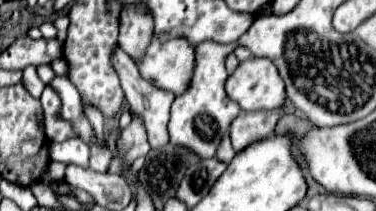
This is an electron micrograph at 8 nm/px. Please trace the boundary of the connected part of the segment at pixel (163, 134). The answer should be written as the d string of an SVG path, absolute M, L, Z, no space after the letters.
M117 48L115 54L113 54L113 66L115 66L115 70L121 78L121 88L125 92L127 102L129 102L129 108L133 112L139 112L139 116L145 122L151 148L163 148L169 142L167 124L169 124L169 108L171 108L171 102L173 102L171 92L163 92L163 88L155 88L155 84L147 84L147 80L141 78L141 74L139 74L137 66L133 64L133 60L121 48Z

